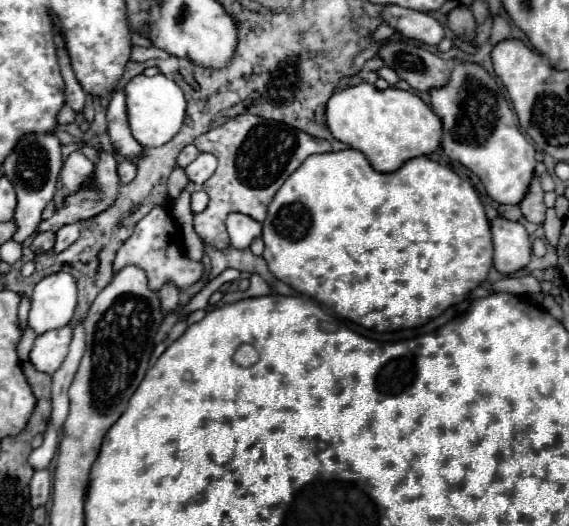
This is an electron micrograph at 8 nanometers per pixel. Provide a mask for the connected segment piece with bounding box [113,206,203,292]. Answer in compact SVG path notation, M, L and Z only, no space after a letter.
M155 206L145 218L139 220L133 234L119 248L119 252L115 256L115 262L113 262L113 268L117 272L117 270L121 270L121 266L127 266L127 264L141 266L147 272L151 290L155 290L155 292L167 280L175 282L179 290L189 288L191 284L195 284L203 276L203 264L185 258L179 242L181 242L181 234L179 234L179 228L177 228L173 216L163 206Z

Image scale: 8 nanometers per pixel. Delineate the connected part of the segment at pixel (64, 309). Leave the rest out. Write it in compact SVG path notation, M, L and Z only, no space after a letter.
M69 272L43 278L31 296L29 326L35 334L69 324L77 306L77 282Z

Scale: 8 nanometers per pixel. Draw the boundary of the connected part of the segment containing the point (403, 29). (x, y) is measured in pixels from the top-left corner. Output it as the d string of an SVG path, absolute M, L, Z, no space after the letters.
M385 6L383 20L391 28L395 28L403 38L419 40L429 46L439 44L443 40L443 26L427 12L409 10L403 6Z

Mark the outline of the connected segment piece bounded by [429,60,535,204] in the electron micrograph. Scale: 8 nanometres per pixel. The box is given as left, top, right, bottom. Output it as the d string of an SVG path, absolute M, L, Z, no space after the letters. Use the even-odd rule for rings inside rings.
M451 60L451 76L445 86L431 88L431 106L435 114L443 122L443 138L441 146L443 152L451 158L467 166L473 174L477 174L487 190L487 194L499 204L519 204L529 188L529 182L535 174L535 148L519 130L519 120L513 110L509 110L509 102L505 100L503 88L499 86L497 78L493 78L483 66L475 62Z

